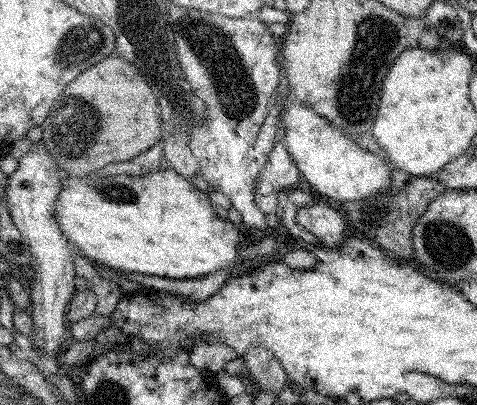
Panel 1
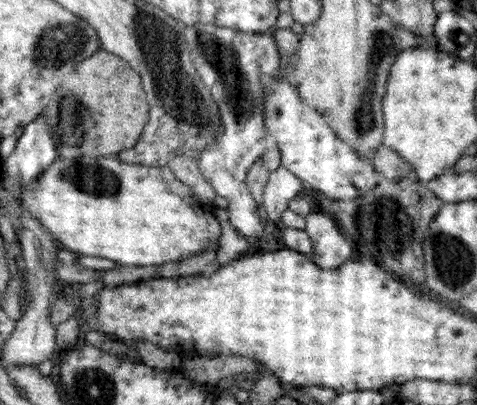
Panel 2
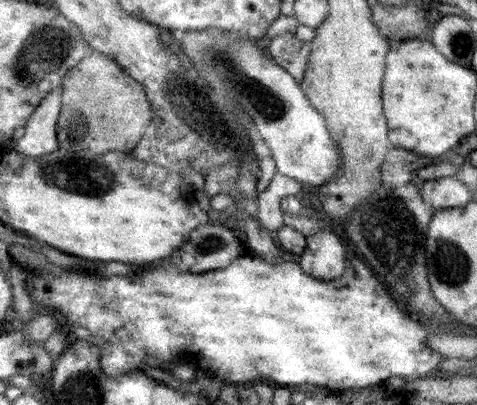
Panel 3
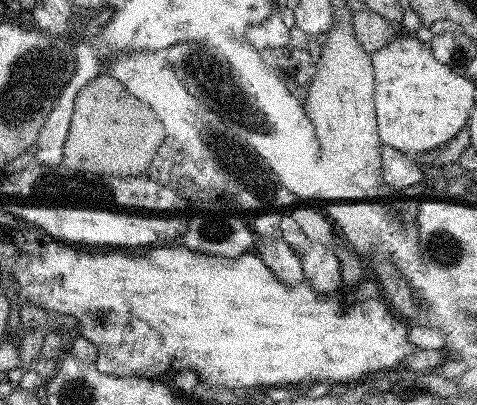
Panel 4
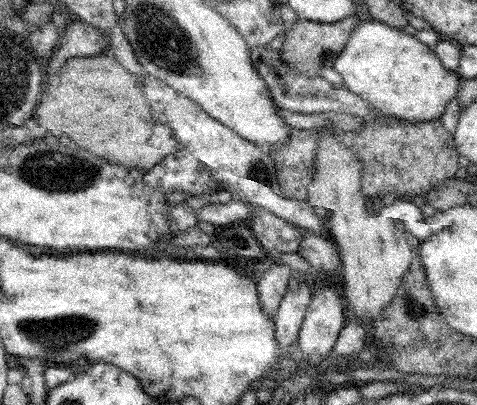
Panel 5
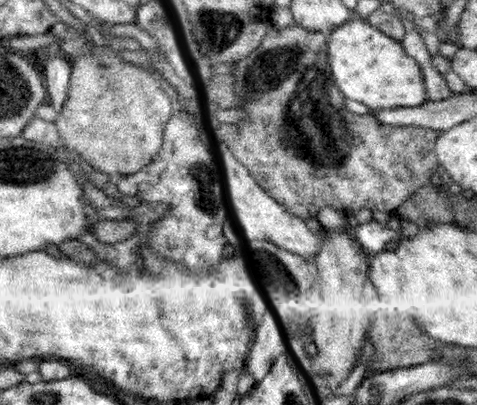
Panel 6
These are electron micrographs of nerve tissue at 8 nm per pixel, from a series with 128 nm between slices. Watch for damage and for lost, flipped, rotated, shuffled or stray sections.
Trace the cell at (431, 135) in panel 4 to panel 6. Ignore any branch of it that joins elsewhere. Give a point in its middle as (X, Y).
(368, 66)

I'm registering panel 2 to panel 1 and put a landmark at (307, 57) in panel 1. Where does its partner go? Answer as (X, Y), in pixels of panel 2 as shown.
(313, 65)

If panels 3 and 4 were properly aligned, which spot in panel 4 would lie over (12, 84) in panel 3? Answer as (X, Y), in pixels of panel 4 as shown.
(16, 102)

